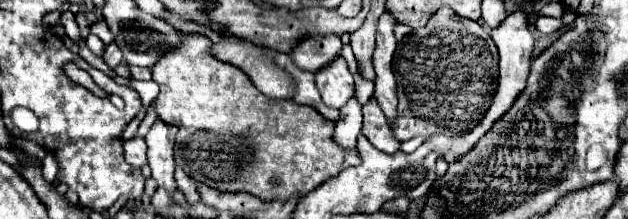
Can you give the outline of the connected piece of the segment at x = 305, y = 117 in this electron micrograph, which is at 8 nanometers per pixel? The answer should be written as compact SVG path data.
M188 35L180 49L174 49L164 61L152 67L152 79L160 85L156 99L158 117L178 127L176 165L182 167L188 177L208 187L220 191L246 191L262 201L288 201L294 193L306 195L346 167L361 163L358 149L340 149L332 139L334 121L324 119L310 105L298 105L292 99L268 99L254 87L244 71L212 57L212 41L204 35Z

